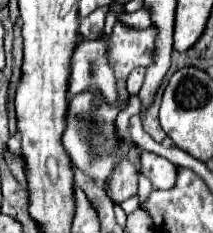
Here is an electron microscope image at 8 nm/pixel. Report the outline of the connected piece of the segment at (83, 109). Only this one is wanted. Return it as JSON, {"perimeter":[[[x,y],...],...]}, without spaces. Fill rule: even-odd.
{"perimeter":[[[84,90],[70,98],[68,112],[66,112],[66,130],[62,134],[62,146],[72,158],[72,164],[82,170],[90,180],[96,184],[102,184],[112,170],[122,162],[130,160],[134,166],[140,164],[140,148],[132,140],[120,140],[116,132],[116,116],[120,112],[120,106],[112,106],[106,102],[102,92]],[[98,100],[98,104],[94,104]]]}

